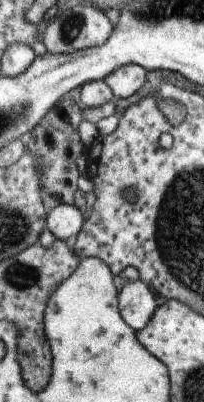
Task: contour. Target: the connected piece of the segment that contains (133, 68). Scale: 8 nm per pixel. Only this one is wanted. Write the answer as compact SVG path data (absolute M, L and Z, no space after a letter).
M128 64L110 72L103 81L110 88L114 99L126 98L146 83L146 72L138 64Z

